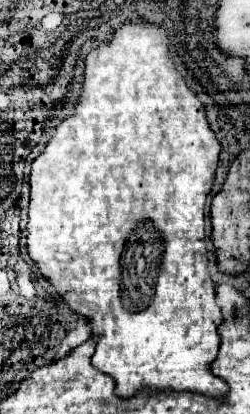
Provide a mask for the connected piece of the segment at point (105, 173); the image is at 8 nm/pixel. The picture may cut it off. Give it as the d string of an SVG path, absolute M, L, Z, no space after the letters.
M135 16L127 18L127 22L123 22L113 32L113 36L93 48L83 62L83 84L81 96L75 104L75 114L59 120L53 126L51 140L31 166L31 204L27 224L29 256L37 262L43 276L57 288L59 296L69 304L69 308L91 320L93 334L99 334L93 366L117 382L117 396L121 398L133 396L143 386L161 390L191 390L205 396L223 396L227 392L227 384L221 378L215 378L209 366L219 350L217 324L221 324L223 316L215 302L215 286L207 268L209 260L205 244L205 200L213 186L221 144L207 122L205 106L201 104L199 96L185 84L185 76L181 76L179 68L175 66L173 54L169 52L171 38L173 34L169 34L165 26L151 24L141 16Z

